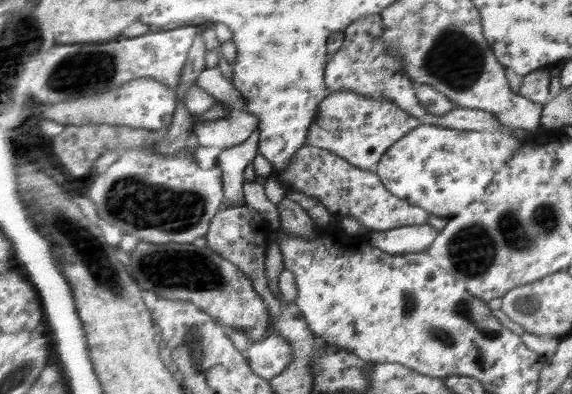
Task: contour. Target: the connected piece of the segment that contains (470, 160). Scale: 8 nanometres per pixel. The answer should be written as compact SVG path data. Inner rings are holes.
M421 124L384 152L374 172L394 196L425 208L430 214L452 218L485 192L498 170L520 149L514 133L502 130L464 131Z

